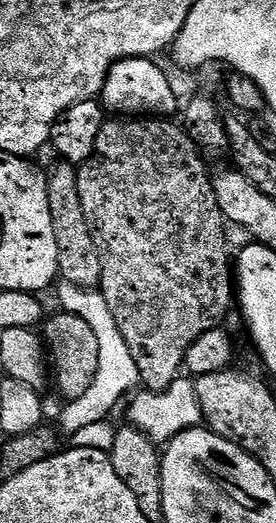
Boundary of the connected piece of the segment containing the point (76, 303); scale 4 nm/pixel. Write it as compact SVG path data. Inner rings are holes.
M62 283L60 287L56 289L57 296L61 299L60 307L83 318L87 326L95 330L95 338L99 338L99 370L95 374L95 382L91 382L91 387L87 389L87 394L83 394L83 398L68 401L61 412L60 431L71 434L75 430L83 430L83 426L92 426L94 422L109 420L113 407L120 402L121 396L128 397L141 384L141 375L135 366L135 358L131 358L131 350L127 342L123 342L119 326L115 326L115 318L107 302L101 297L100 291L78 288L69 283Z

